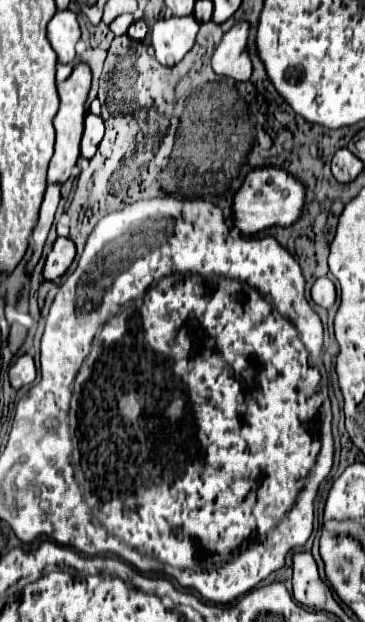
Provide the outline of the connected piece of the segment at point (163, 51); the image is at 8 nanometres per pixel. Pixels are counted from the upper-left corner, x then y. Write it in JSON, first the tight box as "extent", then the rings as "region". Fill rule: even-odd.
{"extent":[151,16,199,66],"region":[[[171,16],[155,22],[151,30],[155,58],[163,66],[175,66],[193,48],[199,22],[193,16]]]}

